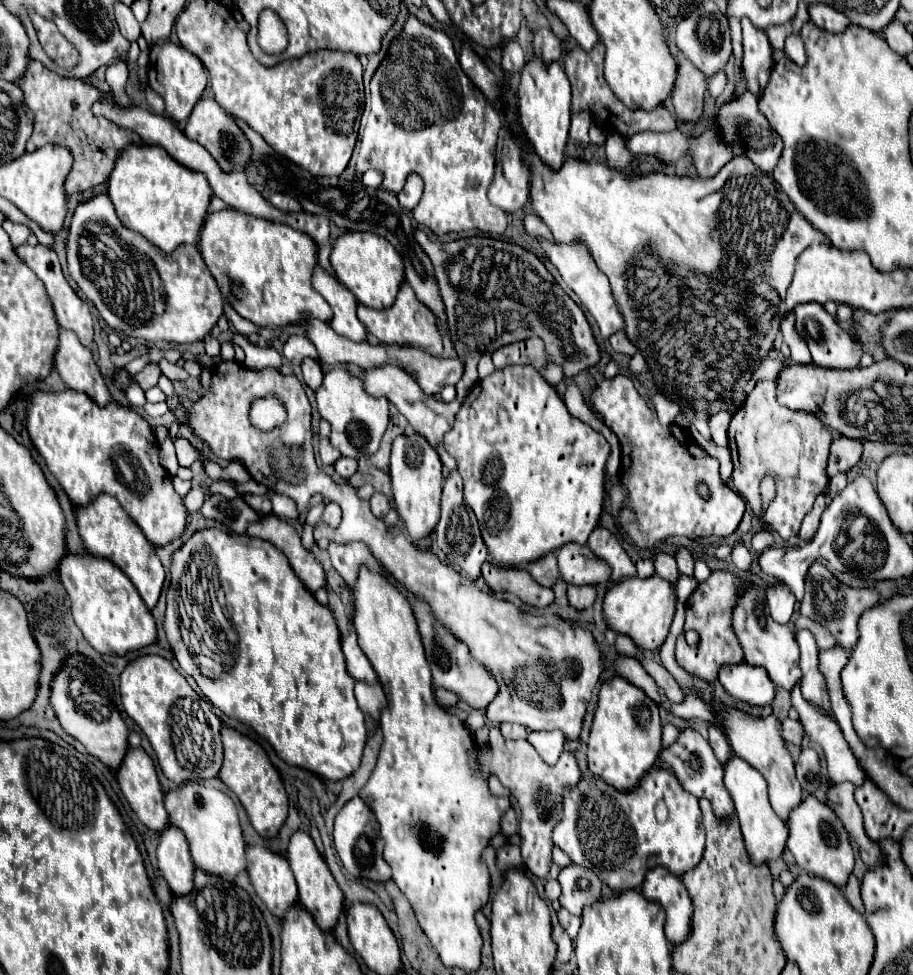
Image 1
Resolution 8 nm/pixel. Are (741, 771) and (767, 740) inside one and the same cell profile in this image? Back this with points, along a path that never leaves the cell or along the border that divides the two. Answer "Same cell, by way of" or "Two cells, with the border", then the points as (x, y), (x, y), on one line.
Two cells, with the border (732, 755), (741, 757), (764, 776), (768, 784), (769, 800), (772, 809), (780, 819), (787, 822)

